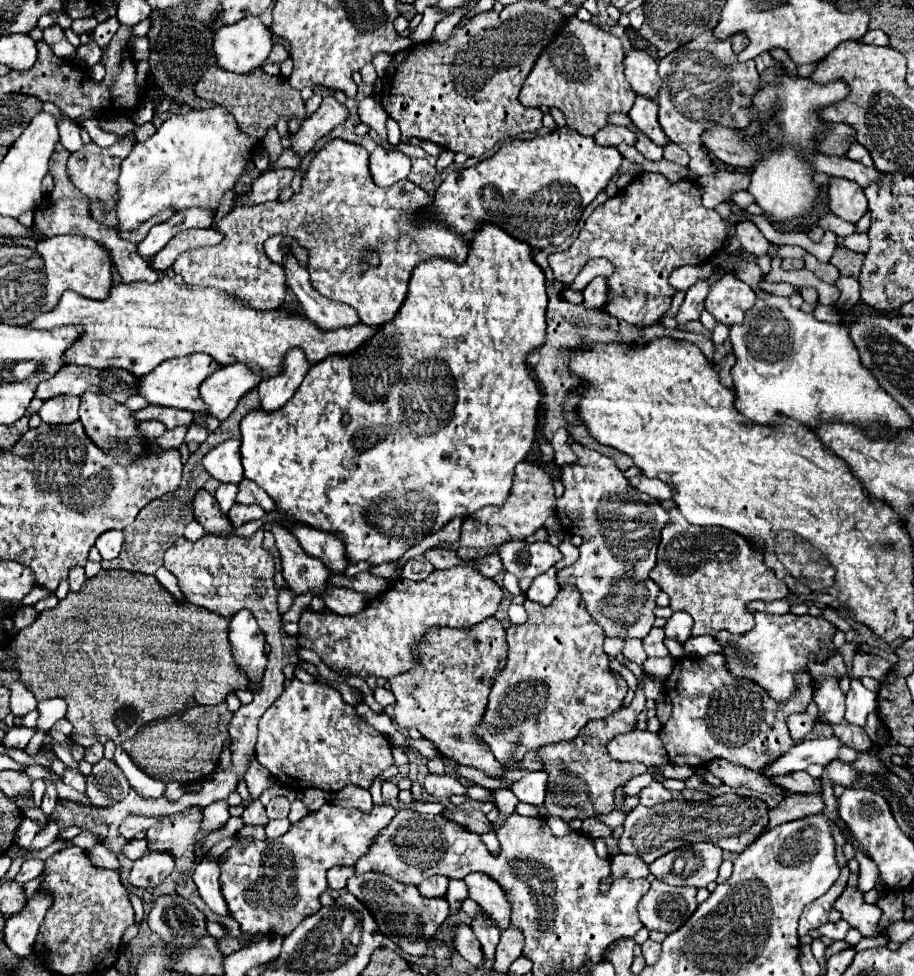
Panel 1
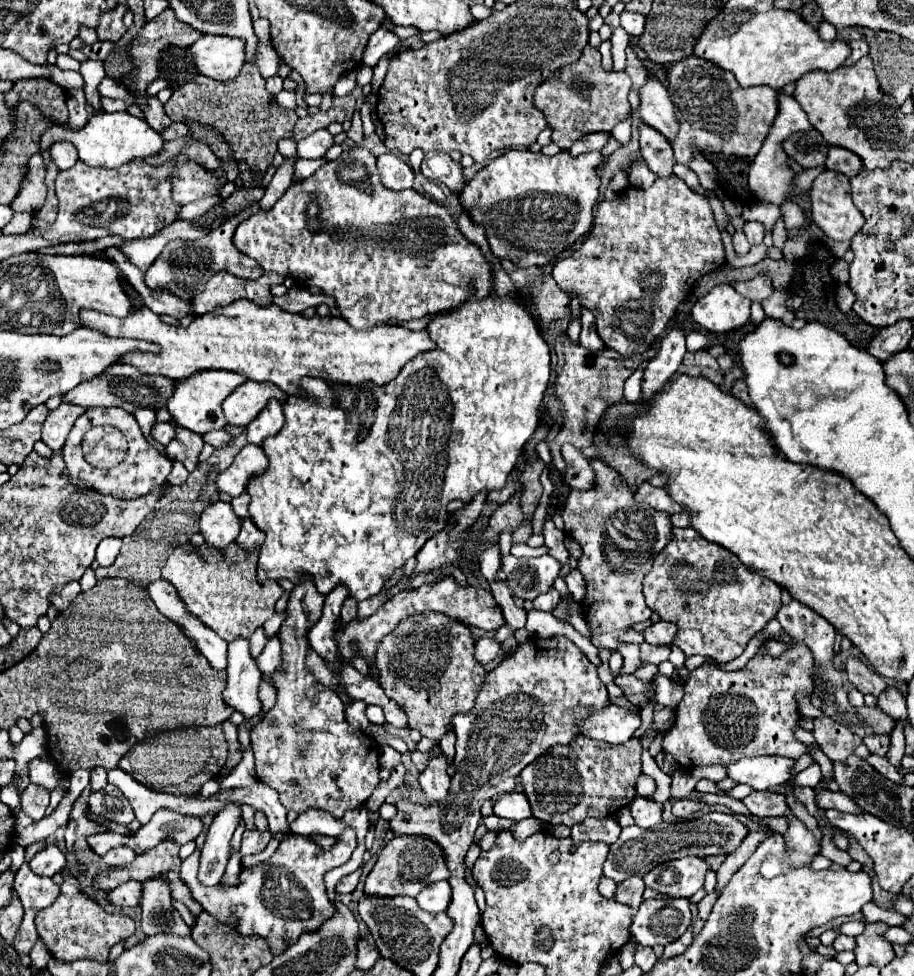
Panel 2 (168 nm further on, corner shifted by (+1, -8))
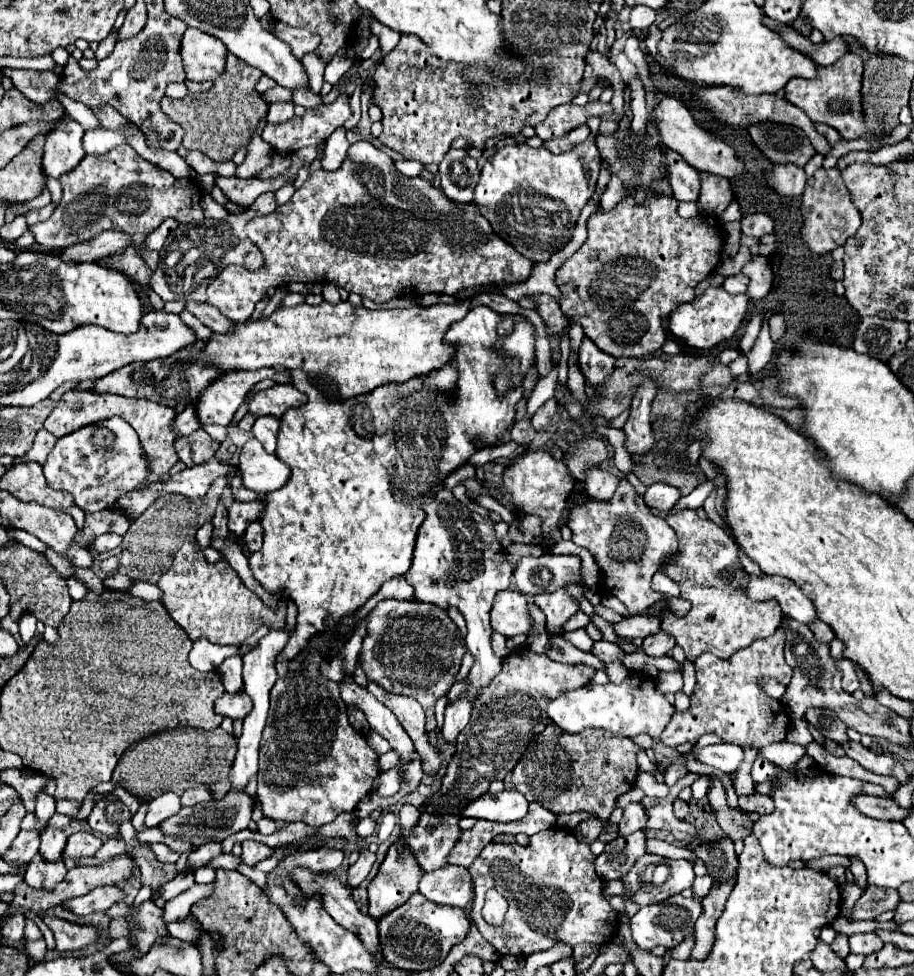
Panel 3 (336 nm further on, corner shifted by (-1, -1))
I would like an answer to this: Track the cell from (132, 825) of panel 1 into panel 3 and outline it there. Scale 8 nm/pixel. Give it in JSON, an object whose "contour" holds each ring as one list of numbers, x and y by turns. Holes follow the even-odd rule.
{"contour":[[73,833,69,835,65,849,63,849,63,857,73,857,73,859,81,859,81,857,91,857,99,847,103,845,103,841,99,837,95,837,93,833]]}

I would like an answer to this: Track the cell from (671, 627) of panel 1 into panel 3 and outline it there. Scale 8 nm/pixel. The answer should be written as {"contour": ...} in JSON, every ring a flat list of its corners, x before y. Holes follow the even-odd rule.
{"contour":[[639,615,639,617,623,617,619,623,611,625,615,629,615,635,619,639,635,639,635,637,647,637,651,633,657,633,661,629,661,623,655,617]]}

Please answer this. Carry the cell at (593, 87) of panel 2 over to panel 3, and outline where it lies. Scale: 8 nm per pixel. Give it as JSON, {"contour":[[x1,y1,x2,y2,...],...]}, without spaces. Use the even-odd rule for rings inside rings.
{"contour":[[591,101,583,107,559,105,547,115,547,119,541,125,535,127,535,133,541,139,559,137,559,135,565,135,569,129,583,125,589,117,601,117,601,115,609,115,609,113,613,113,613,107,609,103,601,103,601,101]]}

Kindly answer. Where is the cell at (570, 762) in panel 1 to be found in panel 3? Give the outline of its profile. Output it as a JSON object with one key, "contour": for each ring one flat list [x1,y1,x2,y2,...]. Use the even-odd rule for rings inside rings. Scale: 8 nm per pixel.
{"contour":[[547,725,511,771,511,783,527,801,537,801,555,815,589,811,599,819,609,819,617,797,635,787,637,751,639,747,629,737,609,731,599,729,597,737,585,737,585,733,569,735,557,725]]}

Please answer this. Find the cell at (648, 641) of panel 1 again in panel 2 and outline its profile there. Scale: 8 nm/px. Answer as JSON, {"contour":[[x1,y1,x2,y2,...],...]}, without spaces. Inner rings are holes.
{"contour":[[643,642,641,644,641,660,643,662,651,662,651,664,661,664,669,658,669,646,653,646]]}

